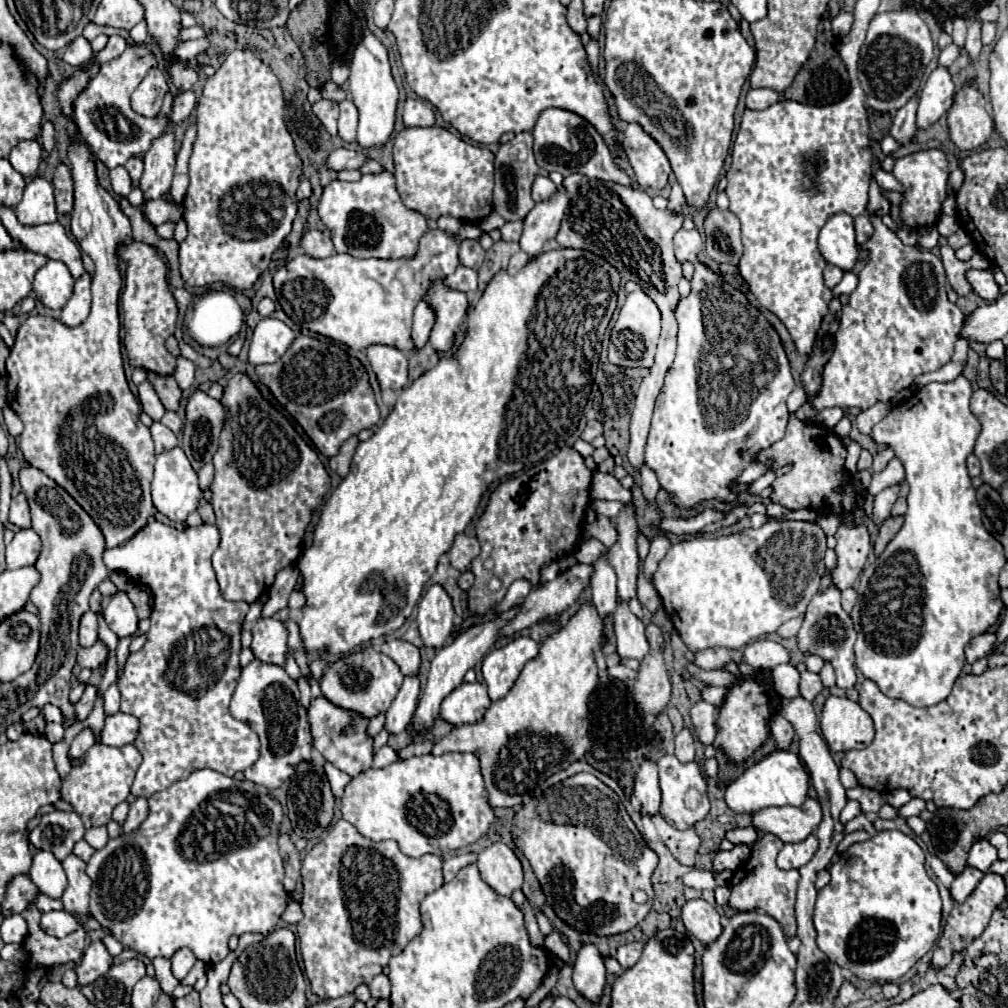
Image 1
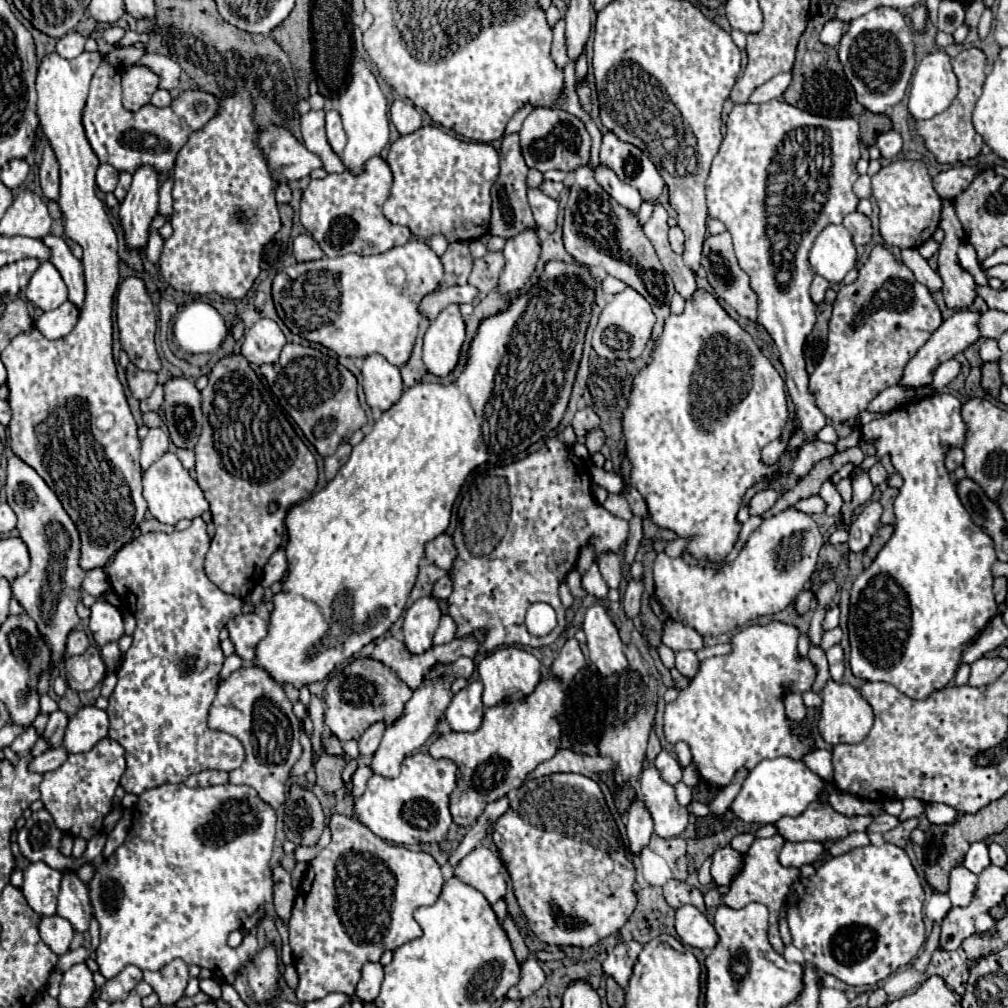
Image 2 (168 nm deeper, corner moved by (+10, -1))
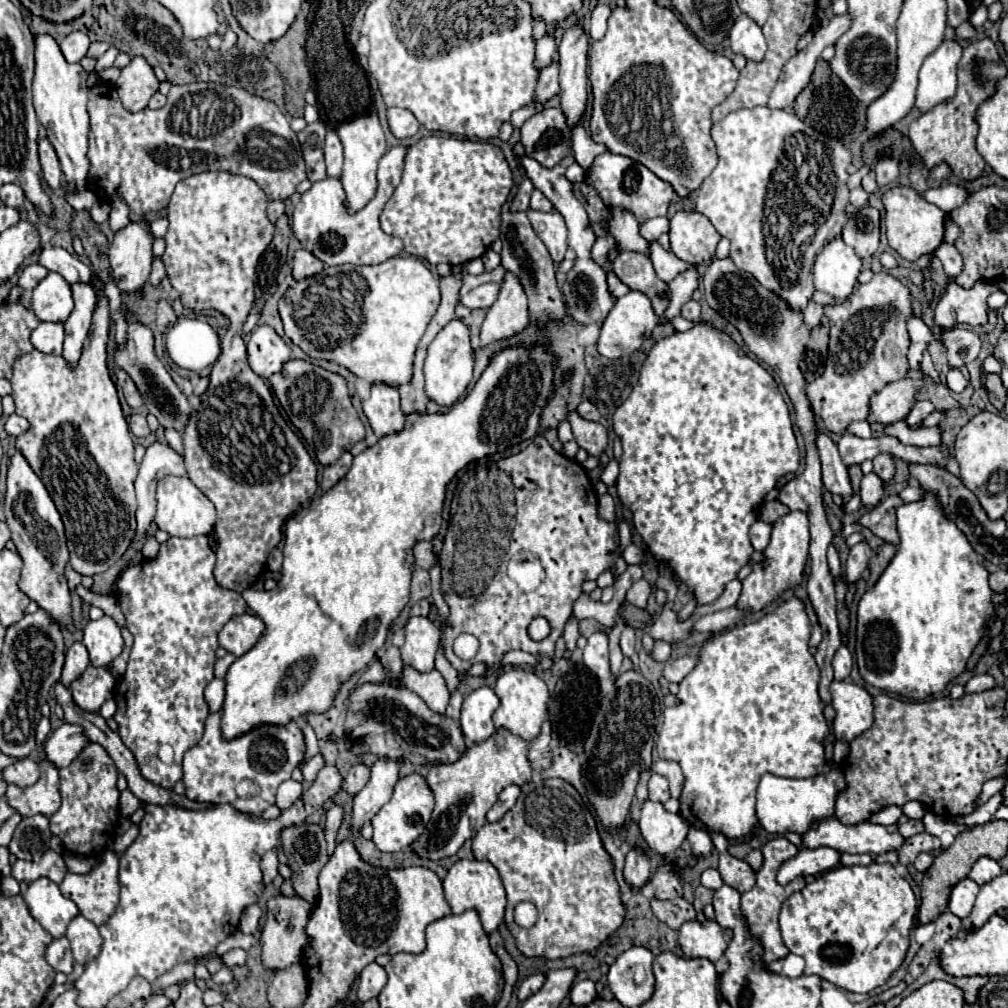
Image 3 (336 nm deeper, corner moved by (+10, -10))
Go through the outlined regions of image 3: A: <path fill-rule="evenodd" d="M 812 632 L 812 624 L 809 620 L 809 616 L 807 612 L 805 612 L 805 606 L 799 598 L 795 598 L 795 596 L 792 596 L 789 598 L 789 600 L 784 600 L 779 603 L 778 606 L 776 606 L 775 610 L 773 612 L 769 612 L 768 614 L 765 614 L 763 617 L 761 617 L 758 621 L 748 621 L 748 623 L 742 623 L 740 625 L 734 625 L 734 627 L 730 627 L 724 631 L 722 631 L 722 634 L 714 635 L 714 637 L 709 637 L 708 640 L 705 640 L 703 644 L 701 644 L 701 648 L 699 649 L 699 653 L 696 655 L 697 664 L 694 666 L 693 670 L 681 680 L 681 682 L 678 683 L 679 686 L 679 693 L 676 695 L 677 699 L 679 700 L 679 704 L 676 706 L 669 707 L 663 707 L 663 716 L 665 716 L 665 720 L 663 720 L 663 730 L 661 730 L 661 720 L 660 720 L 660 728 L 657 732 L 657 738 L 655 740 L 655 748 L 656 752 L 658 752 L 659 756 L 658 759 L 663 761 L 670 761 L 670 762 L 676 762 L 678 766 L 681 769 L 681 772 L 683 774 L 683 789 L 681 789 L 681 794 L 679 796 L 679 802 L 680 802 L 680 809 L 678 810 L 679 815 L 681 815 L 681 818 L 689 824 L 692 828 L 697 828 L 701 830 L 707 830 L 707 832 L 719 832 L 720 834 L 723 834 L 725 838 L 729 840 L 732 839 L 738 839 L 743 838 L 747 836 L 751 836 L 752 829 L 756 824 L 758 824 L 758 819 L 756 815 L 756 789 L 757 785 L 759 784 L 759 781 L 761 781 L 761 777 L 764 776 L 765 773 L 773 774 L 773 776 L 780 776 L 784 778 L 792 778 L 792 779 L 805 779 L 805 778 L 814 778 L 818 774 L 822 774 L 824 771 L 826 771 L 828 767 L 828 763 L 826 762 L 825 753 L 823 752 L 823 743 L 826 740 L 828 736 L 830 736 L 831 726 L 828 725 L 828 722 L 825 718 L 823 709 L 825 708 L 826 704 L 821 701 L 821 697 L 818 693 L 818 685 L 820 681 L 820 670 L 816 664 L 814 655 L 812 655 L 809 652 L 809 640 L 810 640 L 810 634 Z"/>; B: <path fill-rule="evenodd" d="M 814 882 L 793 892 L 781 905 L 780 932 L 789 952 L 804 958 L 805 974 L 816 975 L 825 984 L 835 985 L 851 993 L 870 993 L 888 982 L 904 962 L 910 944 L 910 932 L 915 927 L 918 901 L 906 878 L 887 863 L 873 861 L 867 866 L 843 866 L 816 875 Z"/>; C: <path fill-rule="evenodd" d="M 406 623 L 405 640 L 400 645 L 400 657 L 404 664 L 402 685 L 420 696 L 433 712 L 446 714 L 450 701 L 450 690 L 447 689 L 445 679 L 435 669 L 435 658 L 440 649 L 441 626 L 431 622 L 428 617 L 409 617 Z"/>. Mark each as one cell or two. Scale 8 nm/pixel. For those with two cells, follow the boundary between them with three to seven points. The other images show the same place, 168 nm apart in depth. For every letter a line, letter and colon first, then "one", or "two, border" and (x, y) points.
A: one
B: one
C: two, border (404, 665), (410, 665), (423, 672), (434, 669)

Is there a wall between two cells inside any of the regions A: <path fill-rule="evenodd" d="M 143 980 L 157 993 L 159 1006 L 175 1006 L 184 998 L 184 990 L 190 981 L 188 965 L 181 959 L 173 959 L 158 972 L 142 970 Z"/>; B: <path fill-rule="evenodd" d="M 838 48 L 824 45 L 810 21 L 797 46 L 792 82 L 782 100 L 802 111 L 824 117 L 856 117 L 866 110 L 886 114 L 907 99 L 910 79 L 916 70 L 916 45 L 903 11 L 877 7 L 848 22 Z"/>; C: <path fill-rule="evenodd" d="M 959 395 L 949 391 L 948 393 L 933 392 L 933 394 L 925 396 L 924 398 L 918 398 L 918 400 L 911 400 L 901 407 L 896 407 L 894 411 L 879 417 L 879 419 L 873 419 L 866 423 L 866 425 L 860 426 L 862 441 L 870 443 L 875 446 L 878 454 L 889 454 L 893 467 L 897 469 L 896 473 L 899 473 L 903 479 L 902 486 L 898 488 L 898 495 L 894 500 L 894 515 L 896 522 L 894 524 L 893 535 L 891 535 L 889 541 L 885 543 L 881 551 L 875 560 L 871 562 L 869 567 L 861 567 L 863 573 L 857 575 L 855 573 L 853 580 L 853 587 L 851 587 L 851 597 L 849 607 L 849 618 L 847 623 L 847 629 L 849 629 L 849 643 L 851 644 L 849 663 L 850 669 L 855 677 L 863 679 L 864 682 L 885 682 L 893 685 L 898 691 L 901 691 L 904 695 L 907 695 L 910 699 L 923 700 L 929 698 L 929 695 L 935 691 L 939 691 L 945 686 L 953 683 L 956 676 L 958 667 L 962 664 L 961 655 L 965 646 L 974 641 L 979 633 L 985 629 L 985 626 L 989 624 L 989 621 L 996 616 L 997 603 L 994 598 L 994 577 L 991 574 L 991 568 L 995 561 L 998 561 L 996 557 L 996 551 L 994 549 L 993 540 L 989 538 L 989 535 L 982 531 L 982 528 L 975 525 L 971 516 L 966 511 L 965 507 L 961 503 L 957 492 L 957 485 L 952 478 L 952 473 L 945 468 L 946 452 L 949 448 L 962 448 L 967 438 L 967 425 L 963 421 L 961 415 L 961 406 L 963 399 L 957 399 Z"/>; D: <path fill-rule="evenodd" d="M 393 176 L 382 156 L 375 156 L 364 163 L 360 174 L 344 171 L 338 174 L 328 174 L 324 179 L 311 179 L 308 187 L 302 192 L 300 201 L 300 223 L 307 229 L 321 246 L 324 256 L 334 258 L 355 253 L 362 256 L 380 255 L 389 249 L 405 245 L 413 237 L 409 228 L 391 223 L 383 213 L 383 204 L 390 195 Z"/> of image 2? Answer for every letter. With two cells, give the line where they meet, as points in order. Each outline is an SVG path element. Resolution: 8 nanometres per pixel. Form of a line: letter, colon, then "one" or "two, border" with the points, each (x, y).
A: one
B: two, border (838, 48), (837, 57), (844, 75), (854, 91), (854, 97), (864, 109)
C: one
D: one

